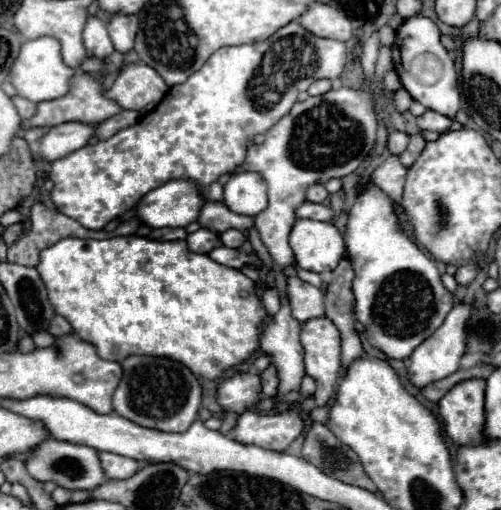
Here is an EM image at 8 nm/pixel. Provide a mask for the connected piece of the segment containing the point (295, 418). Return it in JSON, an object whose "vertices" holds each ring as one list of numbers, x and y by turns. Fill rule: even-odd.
{"vertices":[[306,376,300,388,300,398,296,402,296,408,270,416,246,410,238,418,238,424,234,428,234,438,242,444,256,444,268,450,284,452,288,444,292,444,304,430,304,418,302,418,304,412,300,404,314,392,316,392,316,382,310,376]]}

